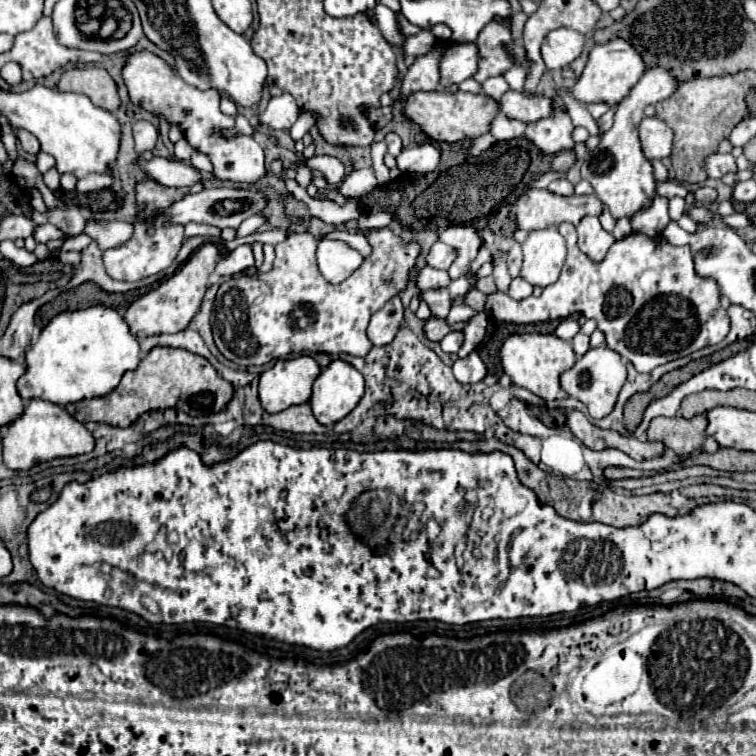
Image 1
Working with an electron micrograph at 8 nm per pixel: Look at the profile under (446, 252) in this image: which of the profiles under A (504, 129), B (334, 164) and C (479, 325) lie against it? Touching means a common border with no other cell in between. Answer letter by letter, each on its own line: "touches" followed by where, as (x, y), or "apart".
A: apart
B: apart
C: apart

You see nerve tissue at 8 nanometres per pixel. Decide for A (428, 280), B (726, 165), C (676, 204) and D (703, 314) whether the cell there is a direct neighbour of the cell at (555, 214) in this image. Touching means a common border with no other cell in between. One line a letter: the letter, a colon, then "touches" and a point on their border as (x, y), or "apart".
A: apart
B: apart
C: apart
D: touches (566, 222)

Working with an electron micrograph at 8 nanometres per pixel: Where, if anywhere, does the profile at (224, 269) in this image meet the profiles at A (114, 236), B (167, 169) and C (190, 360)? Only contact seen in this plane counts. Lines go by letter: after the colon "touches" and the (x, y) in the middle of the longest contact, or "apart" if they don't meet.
A: apart
B: apart
C: apart

